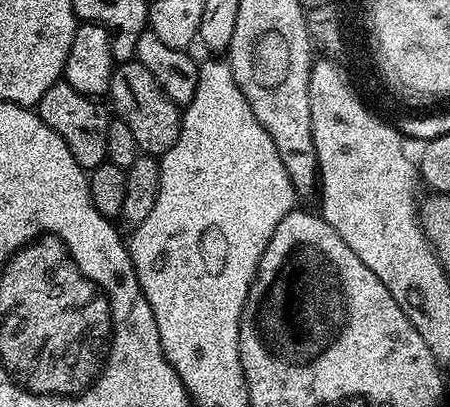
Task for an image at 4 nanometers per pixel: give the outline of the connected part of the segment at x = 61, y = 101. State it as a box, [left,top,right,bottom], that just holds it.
[36,81,112,173]

